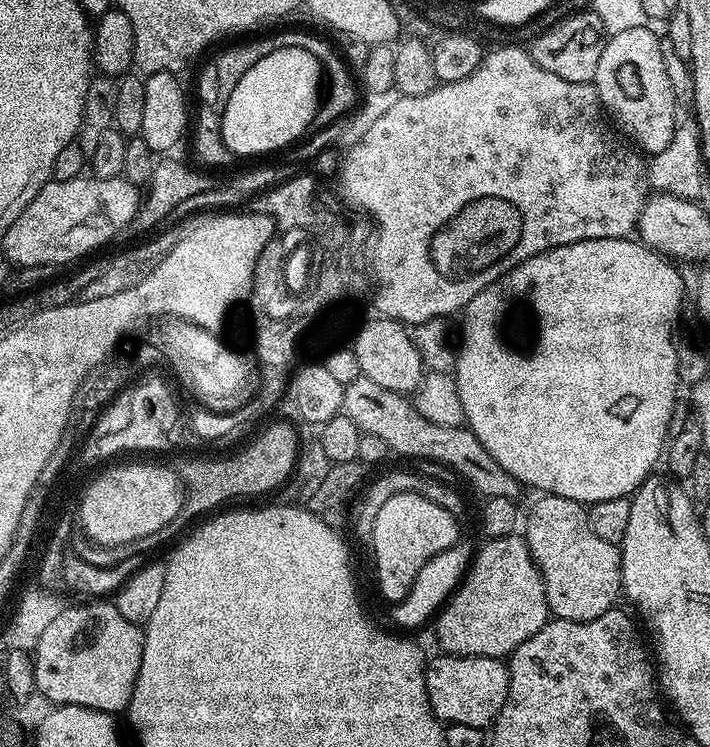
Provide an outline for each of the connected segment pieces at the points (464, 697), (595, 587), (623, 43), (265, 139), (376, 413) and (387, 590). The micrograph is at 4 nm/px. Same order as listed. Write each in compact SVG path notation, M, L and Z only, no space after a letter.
M439 654L427 661L424 677L426 678L426 694L430 698L432 712L437 720L445 725L461 724L462 726L478 726L487 729L495 724L497 714L508 697L508 666L503 659L495 656L449 656Z
M540 494L535 498L537 500L528 512L528 521L525 524L523 521L522 524L522 538L528 544L532 560L540 570L549 613L558 620L586 622L613 611L615 604L612 603L622 596L619 547L598 538L598 534L590 530L588 508L577 500L547 494Z
M651 27L622 28L611 33L604 41L602 59L598 61L598 74L594 81L601 105L611 115L612 112L616 115L615 123L628 131L627 139L648 154L666 150L678 127L678 101L666 78L666 68L659 50L660 36L652 31Z
M272 48L261 54L258 62L254 62L254 66L250 66L250 70L238 78L238 86L234 86L234 94L230 94L230 102L226 102L219 117L219 139L233 157L260 156L263 152L276 152L287 144L295 145L305 135L303 132L307 130L308 124L310 128L315 121L316 109L321 100L322 65L316 56L301 48Z
M360 375L354 382L344 385L342 412L343 415L350 418L350 422L354 422L354 426L360 428L363 435L382 438L382 442L386 442L389 453L396 455L397 452L400 456L413 456L416 460L433 460L436 464L445 464L446 467L453 468L462 479L469 480L481 492L481 497L497 496L498 498L516 500L519 497L519 492L522 492L522 485L519 481L508 474L502 466L498 466L498 462L494 462L494 458L490 458L490 450L486 450L486 446L482 446L482 442L478 442L478 438L472 433L471 428L467 426L459 428L438 426L438 422L430 422L426 418L422 418L422 414L418 414L415 403L407 395L394 390L386 390L386 386L378 386L378 382L370 382L370 378Z
M413 492L394 494L386 506L378 510L370 545L376 555L376 580L380 583L381 594L388 602L406 598L410 586L414 586L414 578L418 578L418 570L422 570L422 566L426 566L434 554L442 554L442 550L461 539L462 532L456 524L459 524L457 517Z

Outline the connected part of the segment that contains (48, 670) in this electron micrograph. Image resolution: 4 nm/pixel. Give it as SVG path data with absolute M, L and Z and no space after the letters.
M80 602L73 608L64 608L51 621L45 623L42 634L34 642L36 652L31 653L36 679L36 692L53 705L77 704L83 708L93 708L99 712L120 714L127 709L138 670L142 666L144 649L144 629L134 622L126 622L118 614L112 602Z

